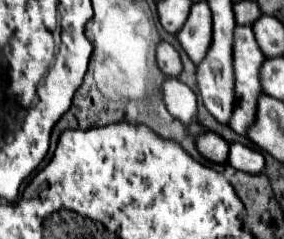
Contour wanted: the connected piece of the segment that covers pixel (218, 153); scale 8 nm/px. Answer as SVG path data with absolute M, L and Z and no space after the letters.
M205 132L205 134L197 136L197 148L199 148L199 152L205 158L213 160L213 162L221 162L221 164L227 162L227 158L229 158L229 146L231 144L223 136L219 136L215 132Z

